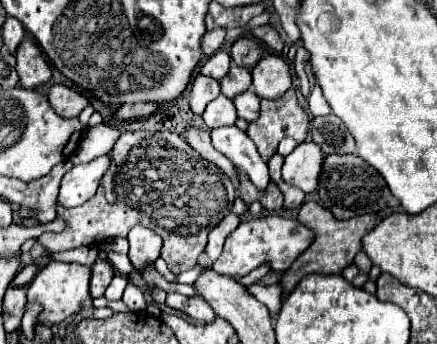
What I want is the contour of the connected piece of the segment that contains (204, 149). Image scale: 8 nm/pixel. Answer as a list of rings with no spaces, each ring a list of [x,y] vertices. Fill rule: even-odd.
[[[187,127],[183,139],[185,139],[199,155],[203,155],[203,159],[209,159],[211,163],[215,163],[217,167],[221,167],[233,181],[237,181],[237,169],[233,167],[233,163],[231,163],[225,155],[221,155],[221,153],[211,145],[209,131],[197,129],[197,127]]]

